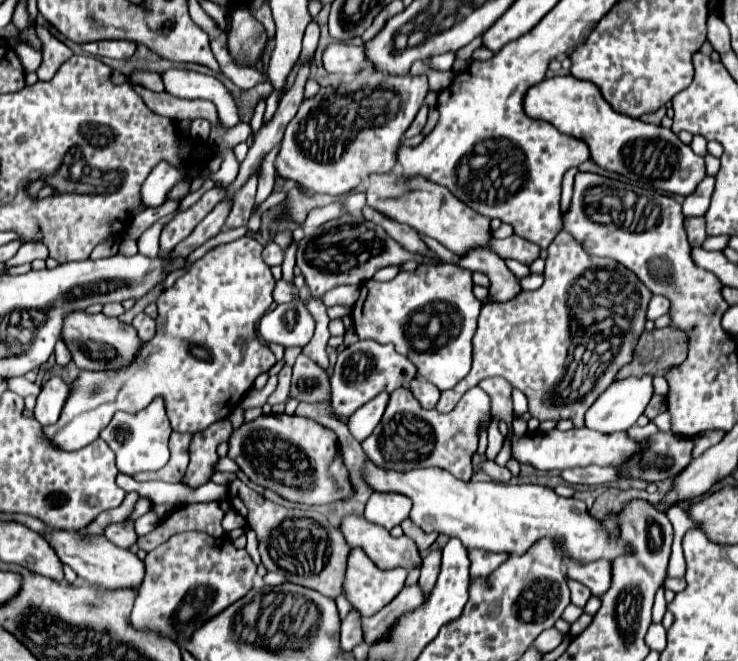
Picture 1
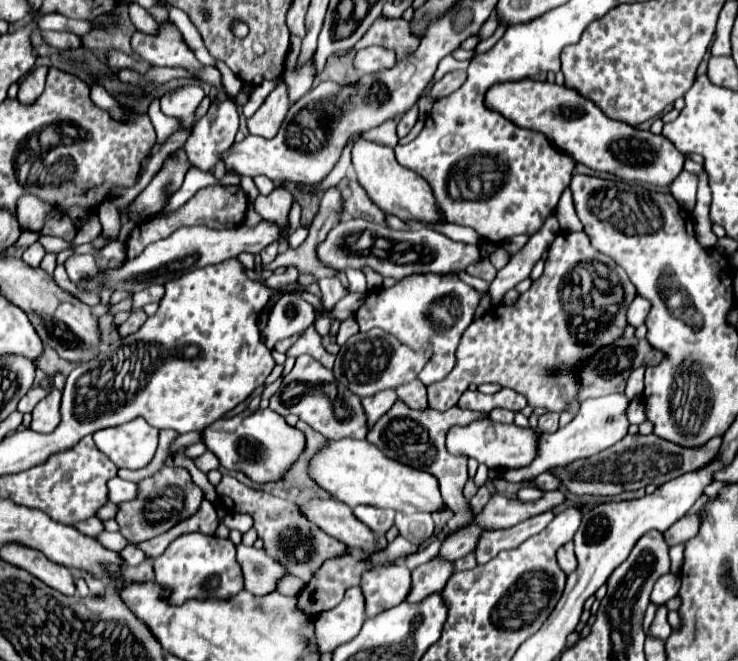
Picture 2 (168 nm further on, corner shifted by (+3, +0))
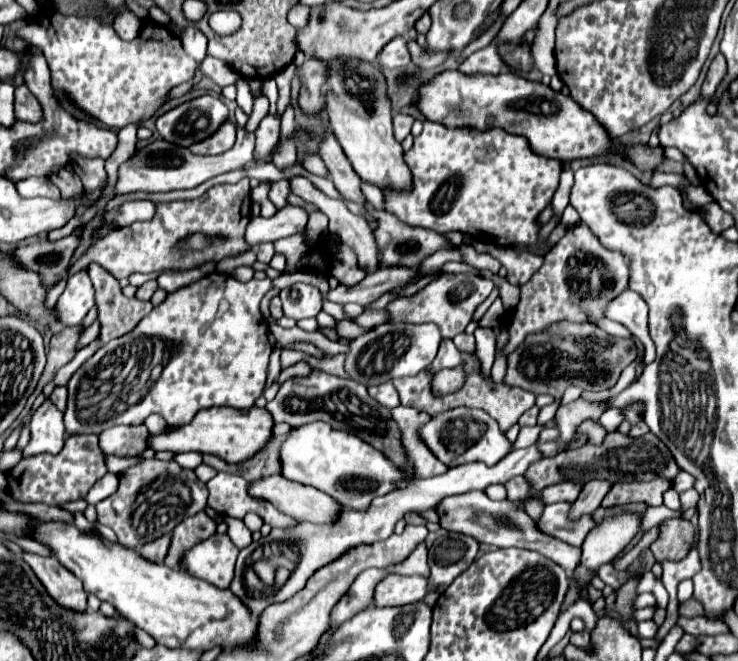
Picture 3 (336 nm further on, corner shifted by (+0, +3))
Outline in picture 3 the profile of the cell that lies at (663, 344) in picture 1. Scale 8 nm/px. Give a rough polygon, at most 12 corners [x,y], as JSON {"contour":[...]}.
{"contour":[[550,326],[508,356],[506,384],[560,400],[614,388],[634,340]]}

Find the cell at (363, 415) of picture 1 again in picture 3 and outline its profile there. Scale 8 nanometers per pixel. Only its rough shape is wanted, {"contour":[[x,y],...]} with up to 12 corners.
{"contour":[[392,382],[368,388],[368,394],[386,408],[400,404]]}

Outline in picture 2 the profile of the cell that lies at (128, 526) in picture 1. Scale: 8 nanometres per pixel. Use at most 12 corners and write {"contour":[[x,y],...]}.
{"contour":[[91,517],[73,525],[83,535],[95,537],[103,531],[101,519]]}

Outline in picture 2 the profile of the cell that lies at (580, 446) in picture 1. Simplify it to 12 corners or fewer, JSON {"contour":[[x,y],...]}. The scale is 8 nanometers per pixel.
{"contour":[[489,417],[453,427],[445,447],[489,469],[525,467],[533,429]]}

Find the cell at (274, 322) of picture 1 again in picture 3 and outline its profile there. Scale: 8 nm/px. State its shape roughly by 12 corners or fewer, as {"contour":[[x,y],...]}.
{"contour":[[308,284],[280,292],[284,316],[314,318],[322,294]]}

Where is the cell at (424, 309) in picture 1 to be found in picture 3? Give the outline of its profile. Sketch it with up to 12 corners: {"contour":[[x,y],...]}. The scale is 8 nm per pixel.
{"contour":[[442,272],[386,306],[388,322],[462,334],[494,282]]}

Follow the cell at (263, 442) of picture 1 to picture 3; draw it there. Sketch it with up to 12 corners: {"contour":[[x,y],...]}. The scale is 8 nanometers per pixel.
{"contour":[[266,408],[200,410],[154,450],[240,464],[272,440]]}

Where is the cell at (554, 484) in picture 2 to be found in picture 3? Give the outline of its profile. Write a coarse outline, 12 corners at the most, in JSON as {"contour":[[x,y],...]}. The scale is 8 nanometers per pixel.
{"contour":[[524,476],[506,482],[508,500],[520,500],[532,486]]}

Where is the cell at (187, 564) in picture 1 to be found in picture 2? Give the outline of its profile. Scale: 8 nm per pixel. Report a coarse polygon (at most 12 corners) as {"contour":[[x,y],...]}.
{"contour":[[187,533],[153,559],[171,605],[243,589],[235,545]]}

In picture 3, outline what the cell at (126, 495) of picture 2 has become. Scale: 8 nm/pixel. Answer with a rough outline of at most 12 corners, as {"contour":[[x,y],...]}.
{"contour":[[106,474],[88,492],[86,502],[98,504],[118,490],[118,474]]}

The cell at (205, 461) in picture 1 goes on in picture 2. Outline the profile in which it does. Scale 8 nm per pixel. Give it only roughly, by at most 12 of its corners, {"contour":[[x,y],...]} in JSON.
{"contour":[[187,469],[137,483],[115,521],[129,543],[149,541],[197,513]]}

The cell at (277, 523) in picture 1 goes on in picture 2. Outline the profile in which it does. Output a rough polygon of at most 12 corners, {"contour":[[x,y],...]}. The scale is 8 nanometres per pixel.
{"contour":[[225,475],[215,491],[253,517],[267,555],[305,583],[345,553],[295,503]]}

